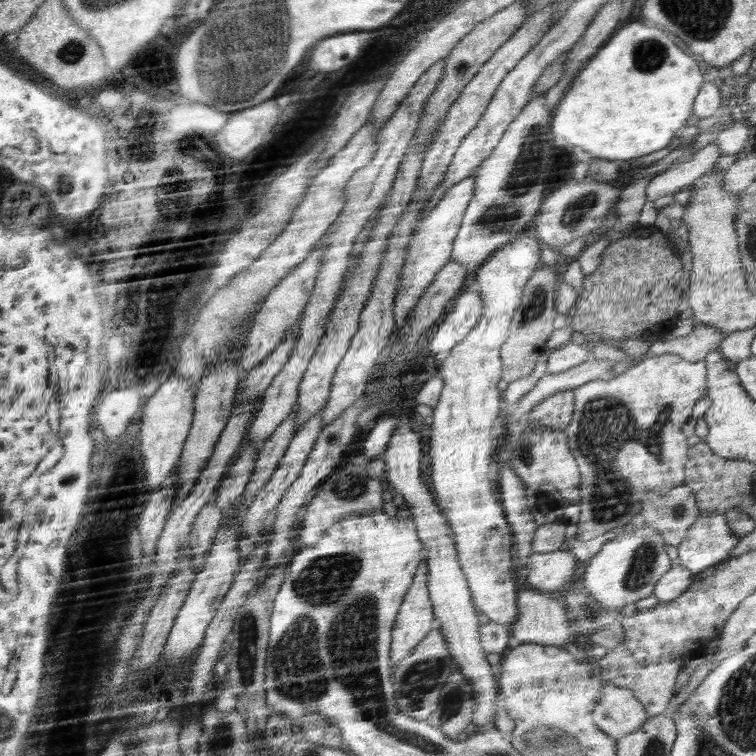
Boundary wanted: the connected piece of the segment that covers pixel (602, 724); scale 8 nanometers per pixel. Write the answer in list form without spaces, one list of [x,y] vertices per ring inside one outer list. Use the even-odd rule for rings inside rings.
[[[602,682],[602,691],[604,696],[598,700],[592,716],[598,729],[610,737],[620,740],[650,719],[650,714],[630,688],[618,688],[614,684]]]

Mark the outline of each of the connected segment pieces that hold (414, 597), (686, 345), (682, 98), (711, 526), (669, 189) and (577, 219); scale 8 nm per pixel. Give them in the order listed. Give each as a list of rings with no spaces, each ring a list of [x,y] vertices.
[[[422,560],[413,584],[406,594],[397,626],[393,627],[391,666],[408,657],[422,639],[434,628],[434,606],[430,601],[429,566]]]
[[[694,325],[695,329],[684,337],[676,337],[670,333],[664,335],[663,338],[651,340],[650,350],[644,354],[642,361],[646,357],[664,353],[677,354],[688,362],[704,360],[710,351],[719,348],[720,342],[725,337],[720,330],[714,330],[710,326]]]
[[[635,21],[626,24],[620,30],[614,32],[614,35],[604,42],[598,49],[597,54],[585,65],[583,70],[578,72],[578,75],[574,77],[574,80],[567,85],[566,90],[562,90],[557,96],[556,113],[553,118],[553,133],[554,136],[560,136],[562,140],[566,140],[570,146],[578,146],[582,150],[588,150],[592,156],[596,158],[606,158],[606,160],[625,160],[630,161],[637,159],[638,156],[644,156],[644,154],[650,154],[650,152],[656,152],[656,150],[662,150],[666,148],[668,144],[672,142],[672,138],[676,136],[676,132],[686,124],[686,120],[690,118],[692,114],[692,106],[694,106],[694,98],[698,96],[698,88],[704,84],[704,78],[702,78],[702,72],[698,70],[694,58],[690,58],[686,52],[682,52],[666,34],[664,34],[664,28],[660,28],[652,23],[646,21]]]
[[[699,514],[699,520],[678,549],[678,564],[698,574],[724,562],[740,538],[730,532],[724,515]]]
[[[714,143],[708,144],[689,158],[652,177],[646,185],[647,200],[655,201],[666,195],[688,189],[689,185],[700,176],[704,176],[720,157],[720,150]]]
[[[570,180],[566,184],[562,184],[558,190],[554,190],[550,194],[550,198],[546,198],[542,202],[541,212],[534,217],[534,232],[538,238],[542,239],[544,245],[556,250],[560,246],[566,246],[580,239],[580,237],[590,236],[586,232],[592,232],[600,227],[602,218],[606,216],[606,212],[616,204],[618,196],[620,196],[622,188],[609,184],[600,184],[598,181],[590,182],[590,180]]]

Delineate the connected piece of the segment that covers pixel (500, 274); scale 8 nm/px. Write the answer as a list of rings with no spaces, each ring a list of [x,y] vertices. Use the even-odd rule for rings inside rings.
[[[520,236],[518,240],[513,240],[509,242],[508,245],[504,245],[502,249],[497,250],[494,256],[486,259],[478,270],[475,271],[476,274],[476,287],[480,296],[482,296],[482,316],[478,324],[473,328],[472,332],[465,337],[465,340],[459,342],[451,348],[448,352],[449,354],[440,361],[440,367],[437,369],[437,373],[441,375],[444,382],[444,389],[442,390],[441,396],[439,397],[439,402],[437,406],[434,407],[434,423],[431,430],[431,446],[430,455],[432,456],[432,471],[431,480],[436,490],[436,498],[438,498],[438,504],[440,504],[440,509],[444,510],[446,514],[446,519],[451,530],[454,530],[454,540],[457,542],[458,548],[458,558],[461,560],[461,568],[465,572],[465,578],[469,583],[469,590],[472,592],[472,600],[476,604],[476,610],[478,613],[488,616],[490,620],[490,625],[506,624],[510,627],[518,619],[518,606],[516,606],[516,584],[514,584],[514,578],[512,578],[512,558],[510,558],[510,550],[512,550],[512,534],[510,534],[510,528],[508,528],[509,522],[506,522],[506,516],[498,504],[498,498],[494,498],[492,494],[492,489],[494,489],[494,484],[490,484],[490,452],[493,452],[492,445],[492,428],[494,427],[494,420],[500,416],[500,390],[498,390],[498,382],[500,382],[500,372],[502,372],[502,360],[501,360],[501,347],[506,342],[506,336],[509,334],[510,320],[514,318],[517,314],[518,304],[522,301],[522,294],[524,293],[526,284],[530,281],[530,278],[538,270],[538,264],[540,264],[540,244],[538,240],[534,238],[528,238],[528,236]]]

